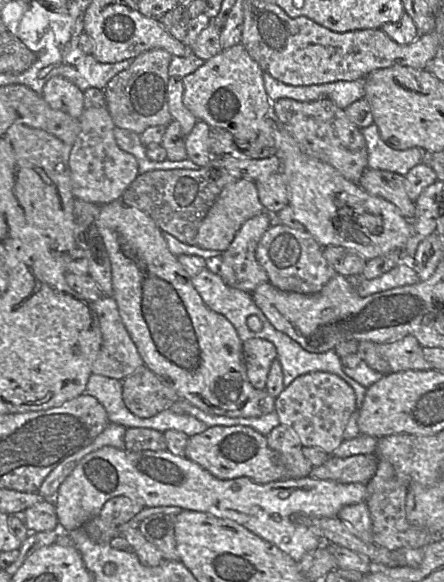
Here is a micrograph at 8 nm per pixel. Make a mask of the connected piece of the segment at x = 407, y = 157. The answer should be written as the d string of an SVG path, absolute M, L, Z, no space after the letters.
M375 123L361 129L367 145L367 168L391 171L405 176L410 169L422 163L423 151L418 147L397 150L381 138Z

